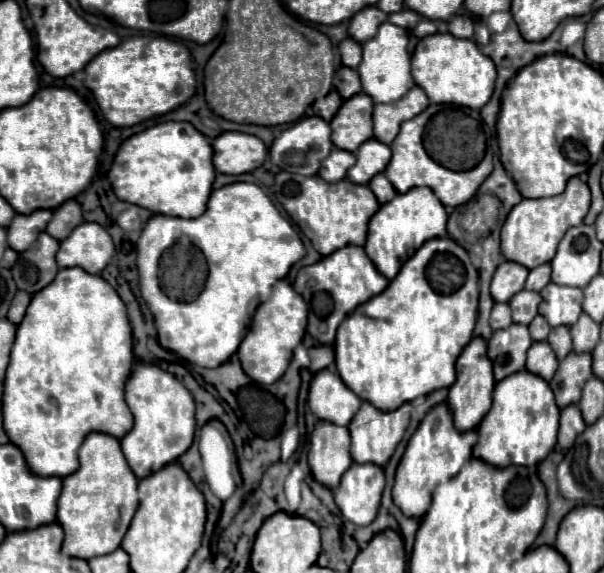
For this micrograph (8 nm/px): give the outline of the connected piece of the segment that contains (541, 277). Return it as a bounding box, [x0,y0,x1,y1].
[525,264,551,292]

